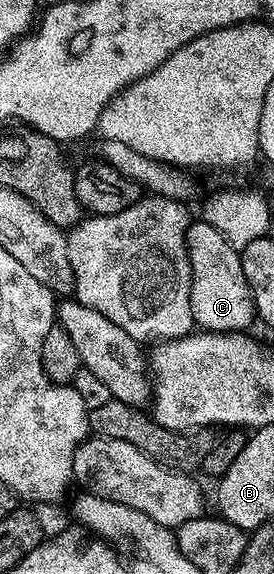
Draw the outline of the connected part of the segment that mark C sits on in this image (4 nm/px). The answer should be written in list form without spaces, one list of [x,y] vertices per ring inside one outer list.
[[[196,218],[188,225],[188,257],[192,271],[190,286],[190,310],[192,323],[197,329],[206,332],[243,333],[257,319],[256,307],[242,274],[242,262],[237,248],[230,246],[210,222]]]

